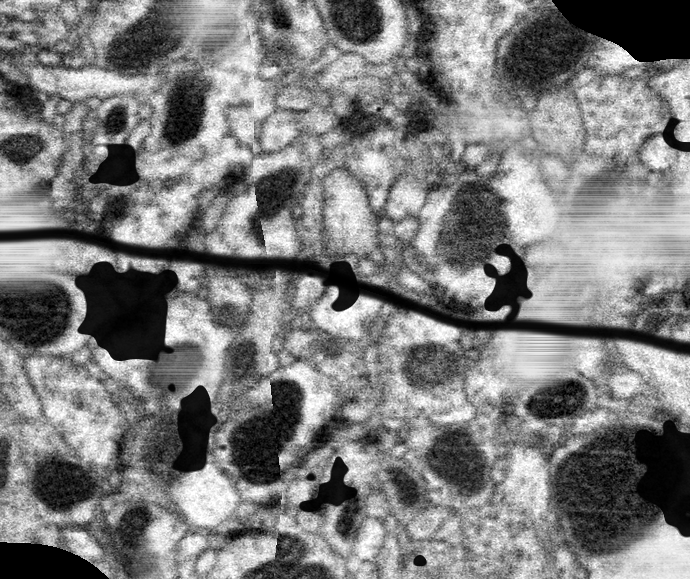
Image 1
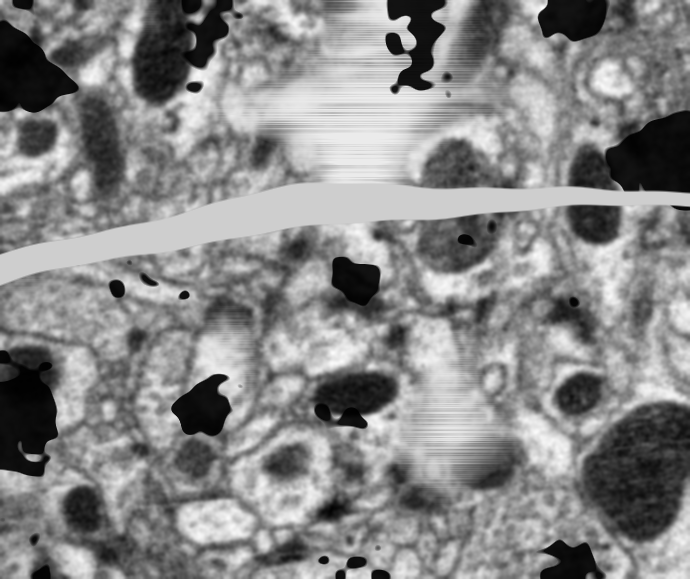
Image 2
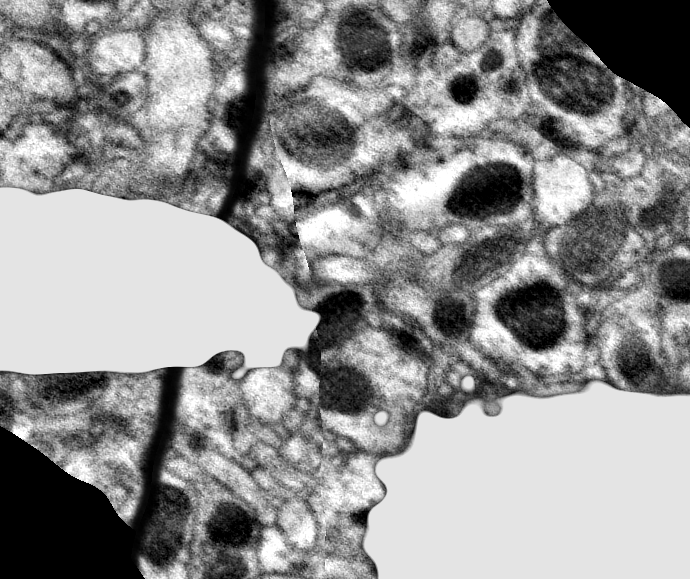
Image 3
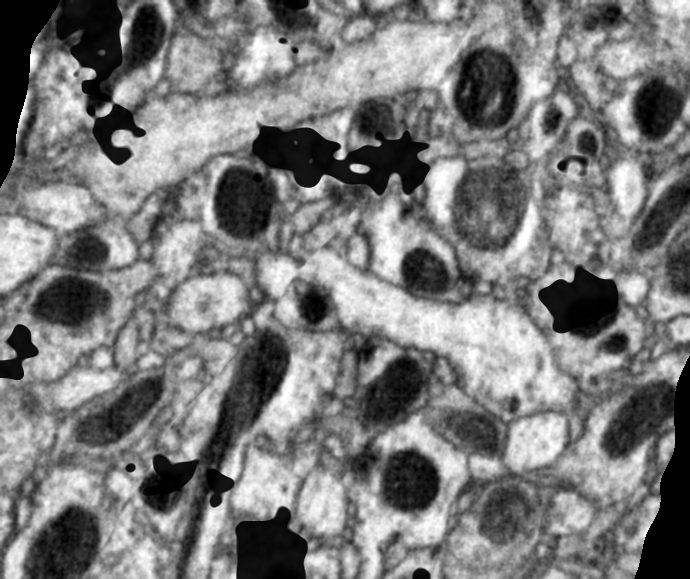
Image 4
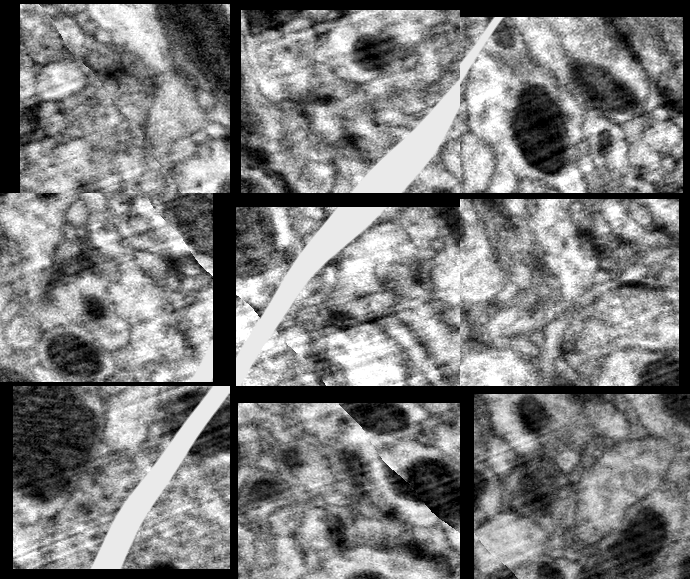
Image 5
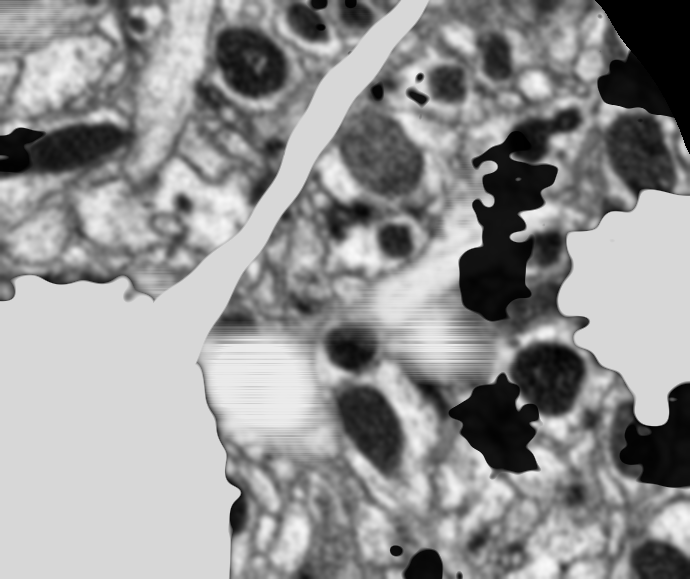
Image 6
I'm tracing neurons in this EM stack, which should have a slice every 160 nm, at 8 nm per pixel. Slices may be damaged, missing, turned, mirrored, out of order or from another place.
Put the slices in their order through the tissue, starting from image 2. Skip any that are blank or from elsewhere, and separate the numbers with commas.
2, 5, 1, 3, 6, 4

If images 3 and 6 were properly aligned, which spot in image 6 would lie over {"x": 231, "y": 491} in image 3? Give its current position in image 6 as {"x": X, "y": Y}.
{"x": 232, "y": 471}

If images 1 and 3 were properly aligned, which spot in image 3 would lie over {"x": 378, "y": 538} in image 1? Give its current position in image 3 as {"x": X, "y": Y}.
{"x": 468, "y": 36}

